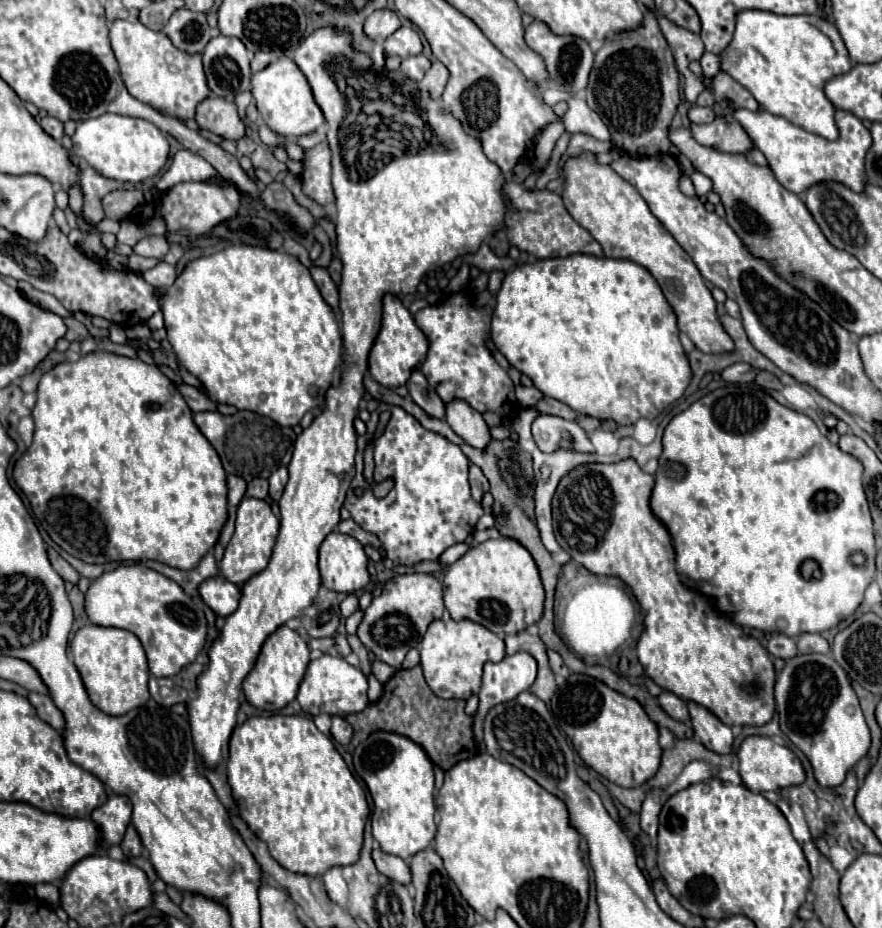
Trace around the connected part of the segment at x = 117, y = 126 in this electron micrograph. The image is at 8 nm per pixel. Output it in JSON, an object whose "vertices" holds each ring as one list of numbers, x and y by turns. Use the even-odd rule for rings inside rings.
{"vertices":[[105,113,81,121,71,139,73,139,73,155,83,157,101,175,127,183,139,183,155,177,169,157,167,137,151,121,127,115]]}

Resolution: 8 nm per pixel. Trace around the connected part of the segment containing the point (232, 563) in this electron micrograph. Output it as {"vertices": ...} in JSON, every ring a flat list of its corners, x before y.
{"vertices":[[245,497,239,507,237,507,237,521,235,521,235,533,231,543,225,549,223,561,219,563,219,569,223,573,223,577,231,583,243,585,247,583,253,575,261,573,271,557,275,539,279,533,279,519,275,517,275,513,271,511,269,503,263,499,253,499,253,497]]}

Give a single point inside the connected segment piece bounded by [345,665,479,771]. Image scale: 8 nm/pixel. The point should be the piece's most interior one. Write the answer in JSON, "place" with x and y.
{"place":[408,707]}

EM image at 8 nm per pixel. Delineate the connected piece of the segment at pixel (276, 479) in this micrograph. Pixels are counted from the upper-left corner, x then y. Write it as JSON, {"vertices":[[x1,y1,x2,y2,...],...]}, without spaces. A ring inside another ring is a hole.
{"vertices":[[279,467,275,473,269,477,269,495,279,501,283,495,283,487,287,483,287,467]]}

